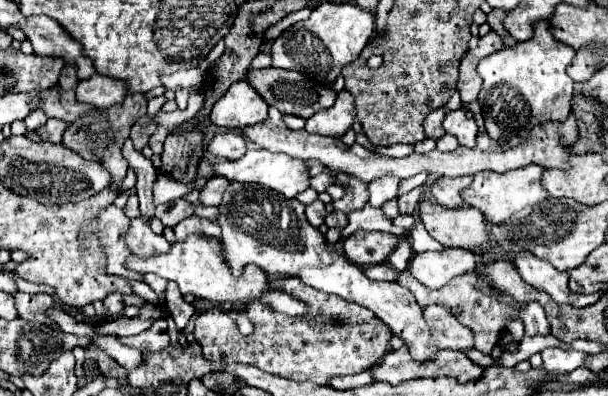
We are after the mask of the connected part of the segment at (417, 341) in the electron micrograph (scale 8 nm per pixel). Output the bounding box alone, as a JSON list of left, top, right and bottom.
[217,182,439,360]

